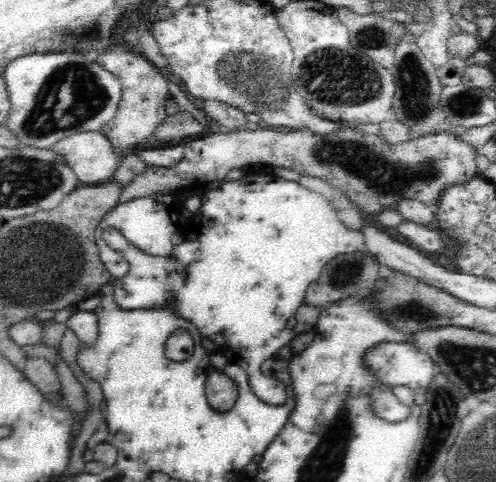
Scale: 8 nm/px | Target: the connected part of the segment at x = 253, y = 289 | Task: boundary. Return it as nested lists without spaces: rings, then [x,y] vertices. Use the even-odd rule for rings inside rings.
[[[246,174],[244,177],[242,177],[241,179],[235,180],[235,181],[230,181],[227,183],[222,183],[222,185],[220,187],[218,187],[218,189],[210,191],[210,193],[208,192],[204,192],[204,195],[202,195],[202,207],[199,209],[200,210],[200,225],[202,225],[202,231],[200,231],[200,239],[198,239],[198,241],[192,241],[192,245],[190,245],[190,243],[188,243],[188,245],[186,245],[186,241],[190,241],[190,237],[189,239],[185,239],[182,243],[178,244],[177,246],[174,247],[172,253],[169,256],[152,256],[138,248],[136,248],[136,246],[134,246],[134,244],[130,244],[116,229],[106,229],[106,231],[104,231],[103,233],[103,239],[104,242],[106,242],[106,244],[110,245],[112,249],[115,249],[118,253],[120,253],[120,255],[122,255],[122,257],[125,259],[125,261],[127,261],[127,265],[129,265],[127,267],[127,272],[123,275],[120,276],[119,278],[115,278],[113,284],[113,287],[115,289],[115,303],[117,305],[119,305],[120,308],[124,308],[125,310],[134,310],[134,309],[144,309],[144,308],[165,308],[165,307],[171,307],[172,310],[174,310],[174,314],[176,314],[176,316],[180,316],[192,323],[194,323],[194,326],[196,326],[196,328],[198,328],[198,331],[200,332],[200,334],[203,335],[203,337],[208,337],[208,339],[212,339],[212,341],[216,344],[216,352],[218,353],[222,353],[226,356],[227,360],[228,360],[228,365],[230,364],[238,364],[238,366],[244,368],[244,371],[246,371],[246,375],[248,376],[248,385],[251,387],[251,390],[255,393],[256,396],[258,396],[258,398],[260,398],[260,400],[262,400],[265,404],[272,404],[274,406],[278,406],[278,405],[282,405],[282,403],[284,403],[284,401],[286,401],[286,386],[284,386],[284,384],[282,382],[280,382],[280,380],[278,380],[278,378],[274,378],[274,377],[268,377],[267,375],[264,375],[264,372],[261,370],[261,363],[264,360],[267,360],[268,358],[272,358],[274,357],[274,355],[277,355],[277,352],[279,351],[279,349],[281,347],[284,347],[284,345],[290,343],[290,341],[292,341],[292,339],[294,339],[295,337],[295,333],[294,332],[287,332],[287,325],[289,323],[289,321],[292,321],[292,317],[294,315],[294,313],[296,313],[296,309],[300,309],[300,305],[302,305],[302,303],[300,303],[300,301],[302,301],[302,299],[304,299],[304,293],[306,293],[306,289],[308,289],[308,285],[311,285],[312,281],[316,281],[316,279],[318,279],[318,277],[320,277],[320,273],[323,271],[324,269],[324,265],[326,265],[326,263],[328,263],[328,261],[330,261],[330,259],[334,259],[334,257],[336,257],[336,255],[342,255],[342,254],[346,254],[346,253],[356,253],[356,251],[358,253],[366,253],[367,251],[367,247],[366,247],[366,242],[364,242],[365,240],[363,239],[363,233],[362,232],[354,232],[348,228],[346,228],[346,226],[344,226],[344,224],[342,224],[342,222],[340,222],[340,219],[337,217],[337,213],[335,212],[335,209],[332,208],[326,201],[326,199],[324,197],[322,197],[322,195],[319,195],[318,193],[309,191],[308,189],[302,188],[302,186],[300,186],[300,184],[298,184],[297,182],[294,181],[287,181],[286,179],[281,179],[275,175],[270,175],[270,174],[262,174],[262,175],[248,175]]]

